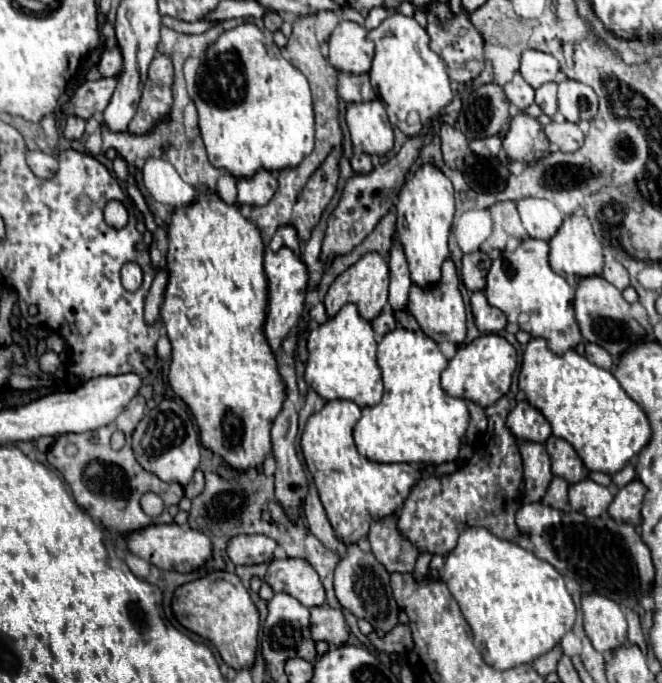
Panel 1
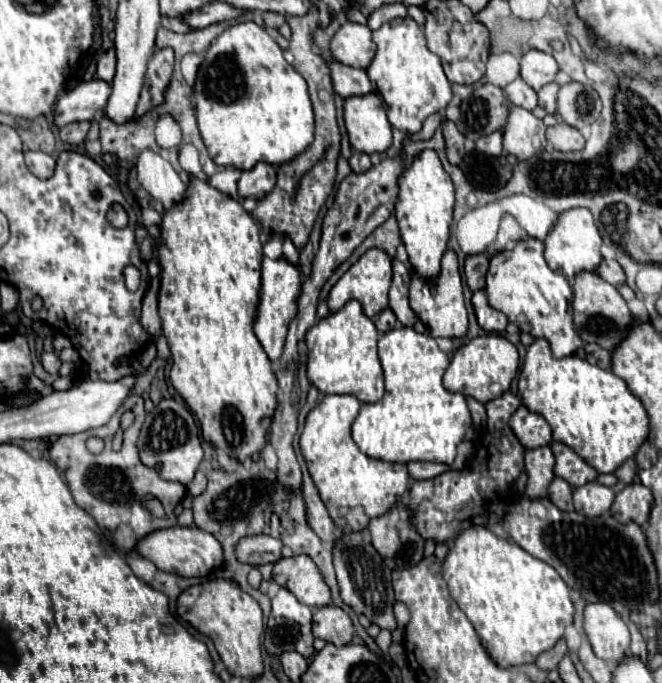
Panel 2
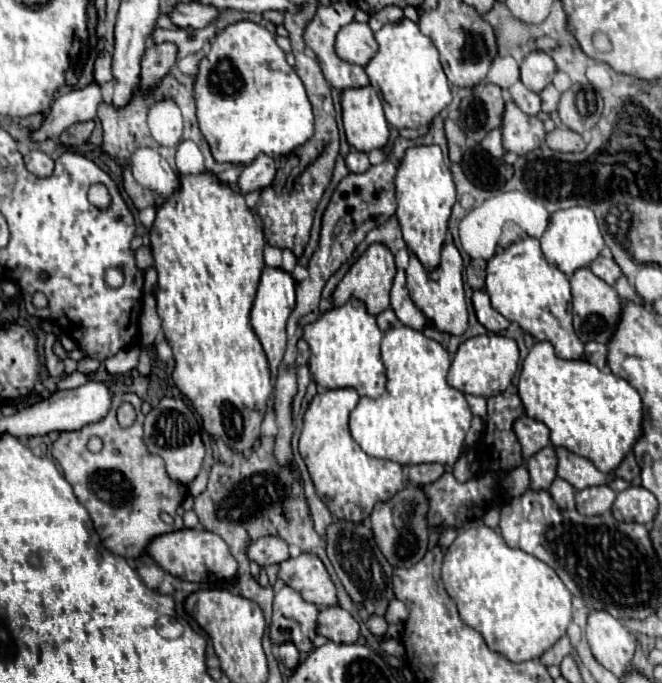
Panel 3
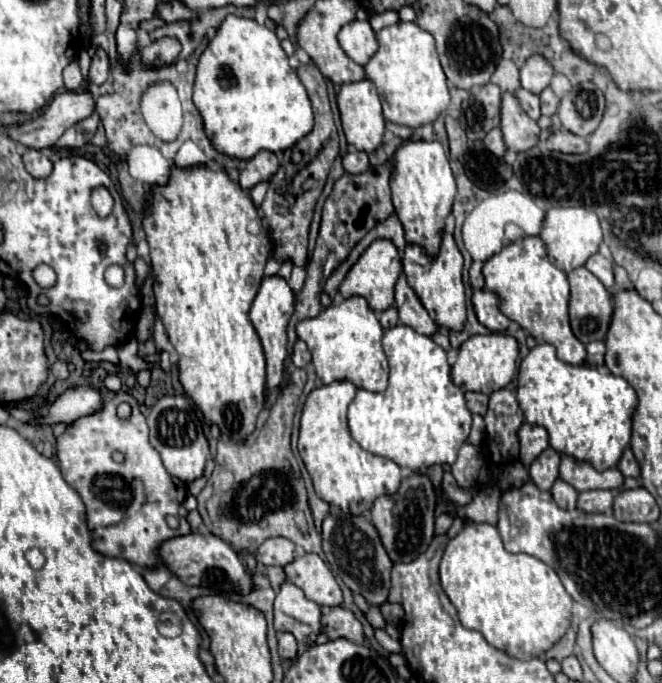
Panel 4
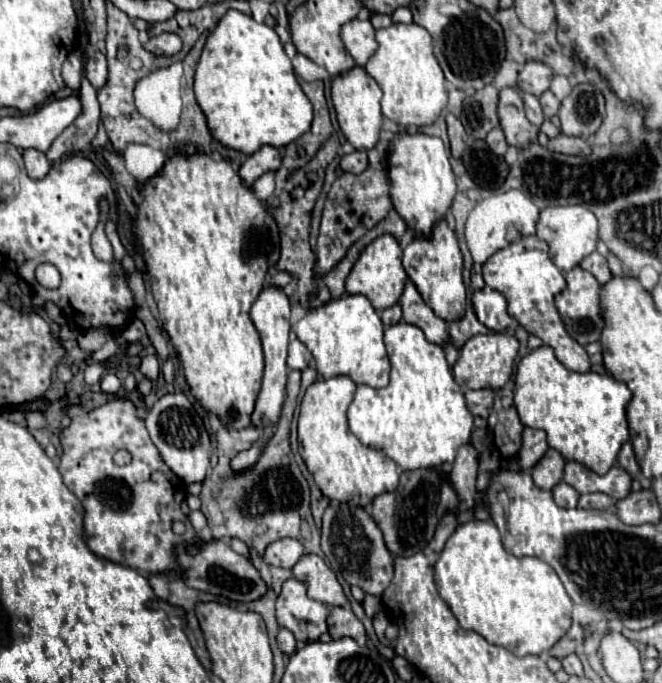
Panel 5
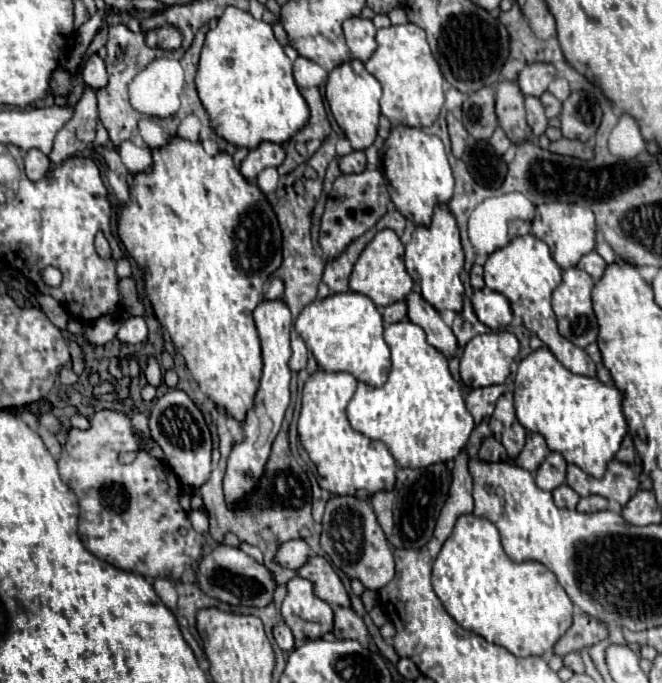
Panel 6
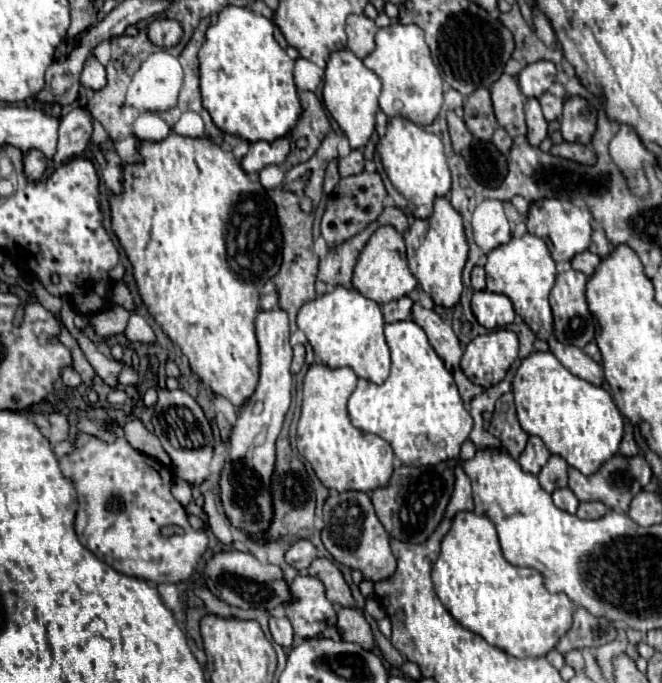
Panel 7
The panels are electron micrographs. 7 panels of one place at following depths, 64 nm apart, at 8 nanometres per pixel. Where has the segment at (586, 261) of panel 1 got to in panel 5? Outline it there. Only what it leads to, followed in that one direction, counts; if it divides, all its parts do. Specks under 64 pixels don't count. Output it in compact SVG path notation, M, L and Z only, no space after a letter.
M548 206L540 210L540 218L536 224L536 236L550 246L550 256L554 264L568 272L580 264L582 258L596 250L598 242L598 222L596 216L584 206Z

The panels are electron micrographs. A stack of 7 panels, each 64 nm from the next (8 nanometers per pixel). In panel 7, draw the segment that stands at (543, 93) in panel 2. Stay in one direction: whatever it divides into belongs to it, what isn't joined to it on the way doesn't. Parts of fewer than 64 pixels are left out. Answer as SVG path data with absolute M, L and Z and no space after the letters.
M546 92L544 96L540 96L540 98L538 98L538 102L540 102L542 112L544 112L544 118L546 118L548 122L558 120L558 118L562 116L562 100L560 100L558 96L554 96L554 94Z

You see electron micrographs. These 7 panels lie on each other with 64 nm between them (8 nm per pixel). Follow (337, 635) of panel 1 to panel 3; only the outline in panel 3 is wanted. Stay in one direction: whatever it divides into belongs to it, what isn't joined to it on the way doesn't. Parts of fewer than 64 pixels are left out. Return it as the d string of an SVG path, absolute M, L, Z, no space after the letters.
M328 606L328 608L320 608L316 632L332 642L354 644L360 636L360 626L350 612L342 610L340 606Z

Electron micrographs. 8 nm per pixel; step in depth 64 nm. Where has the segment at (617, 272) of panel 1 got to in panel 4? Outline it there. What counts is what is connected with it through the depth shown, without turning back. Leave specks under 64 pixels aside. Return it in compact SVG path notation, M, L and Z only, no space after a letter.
M594 254L588 258L588 262L584 264L608 290L614 288L614 274L612 274L612 260L604 258L602 254Z

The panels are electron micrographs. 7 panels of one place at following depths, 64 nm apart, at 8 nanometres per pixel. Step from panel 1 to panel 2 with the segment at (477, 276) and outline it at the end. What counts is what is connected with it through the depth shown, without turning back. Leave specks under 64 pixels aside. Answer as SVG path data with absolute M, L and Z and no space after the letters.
M468 256L464 262L464 276L466 284L472 292L484 290L484 278L488 272L488 258L486 256Z

